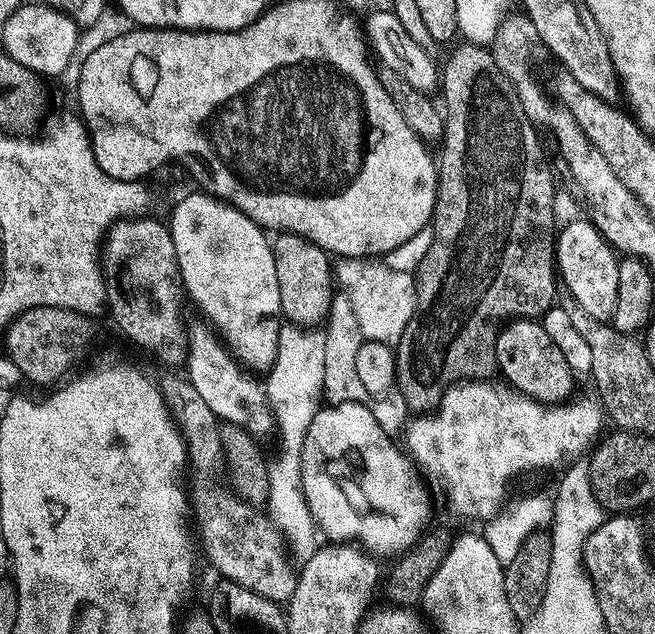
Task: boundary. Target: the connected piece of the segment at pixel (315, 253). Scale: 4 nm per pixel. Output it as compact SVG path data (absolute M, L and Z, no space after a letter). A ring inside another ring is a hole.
M281 232L272 240L274 274L278 274L280 314L287 323L307 330L323 325L328 318L334 295L334 264L329 253L323 252L314 242ZM329 260L329 261L328 261Z

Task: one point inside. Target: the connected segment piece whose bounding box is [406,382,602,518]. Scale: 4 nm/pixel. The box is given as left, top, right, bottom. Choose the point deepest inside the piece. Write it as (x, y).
(480, 438)

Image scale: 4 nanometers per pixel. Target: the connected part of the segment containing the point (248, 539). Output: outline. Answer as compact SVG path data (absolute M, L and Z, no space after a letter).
M180 375L176 382L169 381L168 394L176 398L178 416L184 422L188 462L195 476L190 488L190 516L192 512L193 518L196 519L194 532L195 535L196 532L200 535L199 551L200 548L204 551L204 556L212 563L217 577L238 582L246 586L246 590L254 590L254 594L267 600L286 602L296 589L297 573L294 568L292 572L292 566L288 562L290 556L280 532L261 509L251 508L227 487L216 492L215 482L208 480L216 464L218 468L222 460L221 421L216 419L214 410L206 406L206 401L198 394L198 390L194 390L194 386L183 375Z

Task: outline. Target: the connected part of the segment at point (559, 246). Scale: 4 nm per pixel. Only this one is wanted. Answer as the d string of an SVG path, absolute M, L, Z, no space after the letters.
M591 219L572 220L565 228L563 225L559 229L556 237L555 267L562 273L563 283L578 300L579 306L594 318L605 322L611 321L618 302L620 266L617 253Z

